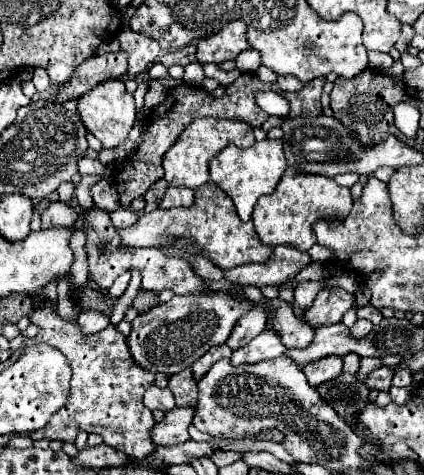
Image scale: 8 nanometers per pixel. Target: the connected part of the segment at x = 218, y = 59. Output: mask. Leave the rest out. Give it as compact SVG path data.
M241 20L229 22L217 34L197 42L197 60L213 62L213 64L235 60L243 50L249 48L245 32L247 32L247 26Z

